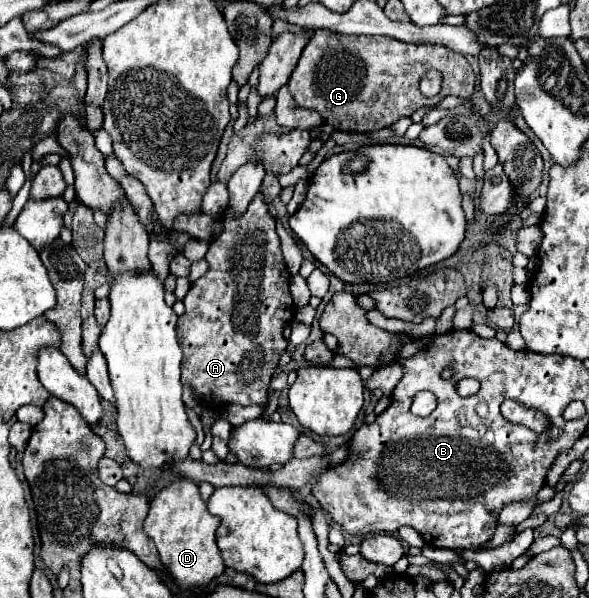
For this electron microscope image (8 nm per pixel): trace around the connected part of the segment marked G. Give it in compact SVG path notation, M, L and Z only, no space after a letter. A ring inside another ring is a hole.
M318 29L302 51L302 57L288 81L288 89L298 107L314 109L322 115L324 123L330 123L338 131L346 133L370 133L394 125L402 117L410 117L416 109L432 107L446 95L470 97L474 91L474 71L462 53L446 49L444 45L412 45L392 37L366 37L366 35L336 35L328 29ZM436 69L444 75L442 91L436 97L424 97L418 89L422 75Z

